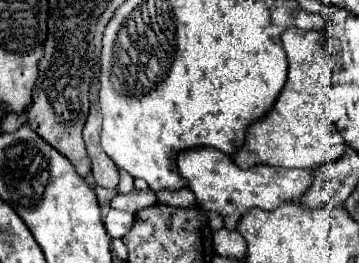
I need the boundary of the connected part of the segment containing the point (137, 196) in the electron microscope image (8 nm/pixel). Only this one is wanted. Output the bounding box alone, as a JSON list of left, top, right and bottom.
[110,190,156,212]

